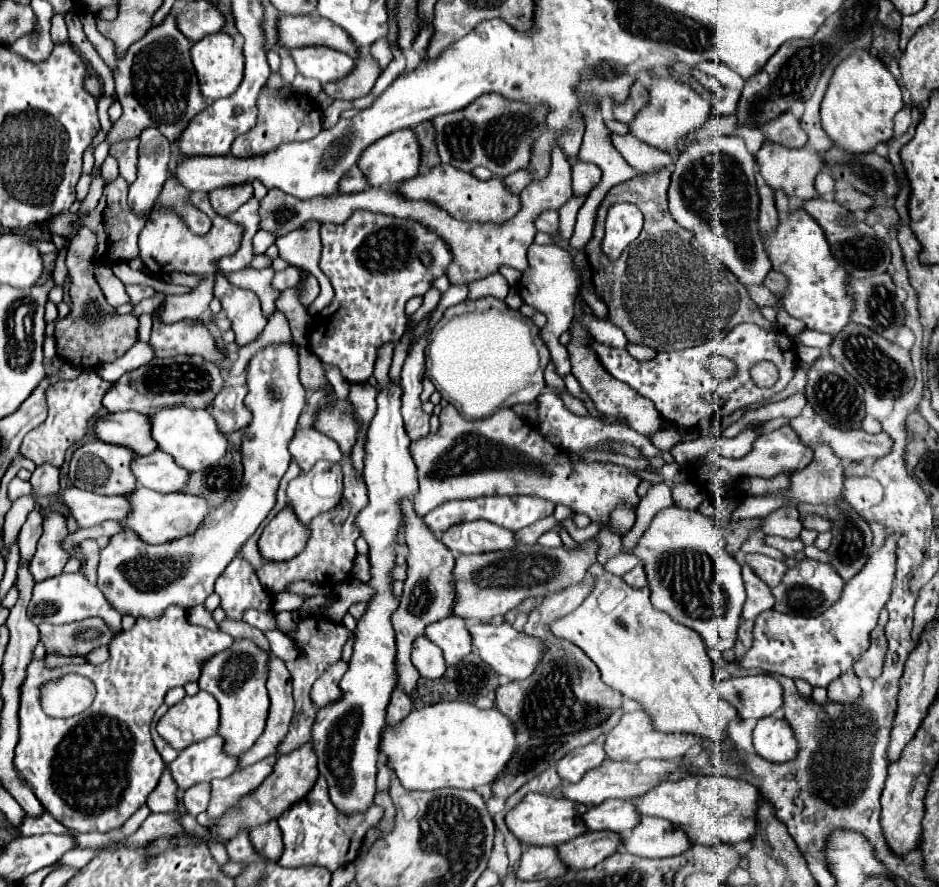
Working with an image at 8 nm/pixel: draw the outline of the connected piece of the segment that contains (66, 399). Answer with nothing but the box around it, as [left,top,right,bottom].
[20,372,112,468]

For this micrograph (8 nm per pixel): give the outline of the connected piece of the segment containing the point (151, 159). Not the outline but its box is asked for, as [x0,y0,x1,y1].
[128,128,170,216]

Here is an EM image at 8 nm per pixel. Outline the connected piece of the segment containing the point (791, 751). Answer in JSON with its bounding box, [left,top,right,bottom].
[754,718,798,762]

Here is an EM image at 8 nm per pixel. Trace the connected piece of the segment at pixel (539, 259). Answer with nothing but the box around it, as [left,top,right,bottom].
[520,243,580,376]

